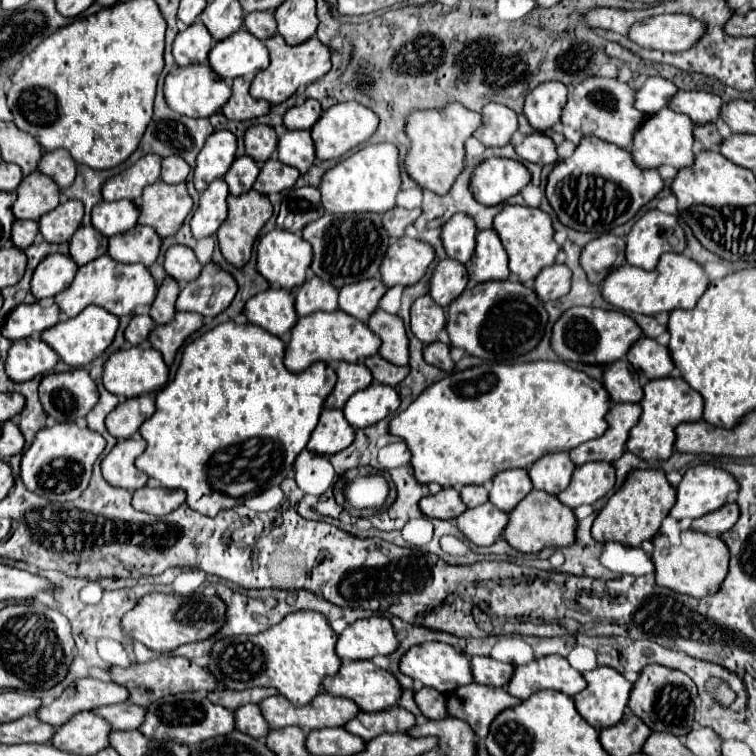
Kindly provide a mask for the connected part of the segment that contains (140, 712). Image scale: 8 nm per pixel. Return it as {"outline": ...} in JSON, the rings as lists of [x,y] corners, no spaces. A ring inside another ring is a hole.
{"outline":[[[116,703],[116,705],[106,705],[100,709],[92,709],[92,713],[104,717],[112,725],[114,731],[118,729],[138,729],[140,723],[144,721],[144,707],[136,707],[132,703]]]}

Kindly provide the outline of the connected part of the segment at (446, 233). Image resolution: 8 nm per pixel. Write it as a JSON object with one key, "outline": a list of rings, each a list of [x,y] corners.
{"outline":[[[458,213],[454,215],[448,225],[442,227],[442,243],[450,259],[456,259],[460,263],[468,263],[472,259],[474,247],[476,247],[476,225],[472,217]]]}

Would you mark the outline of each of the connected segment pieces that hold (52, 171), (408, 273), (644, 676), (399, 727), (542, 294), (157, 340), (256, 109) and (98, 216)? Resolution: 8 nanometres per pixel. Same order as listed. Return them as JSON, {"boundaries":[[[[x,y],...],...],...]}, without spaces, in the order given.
{"boundaries":[[[[64,149],[46,151],[40,165],[38,165],[38,171],[52,177],[58,183],[58,187],[64,189],[64,187],[70,187],[76,177],[76,161]]],[[[400,237],[386,251],[386,257],[380,267],[382,281],[388,287],[414,285],[426,275],[432,261],[434,249],[428,243],[420,239]]],[[[646,665],[642,667],[632,687],[628,709],[636,717],[640,717],[652,731],[668,731],[672,735],[684,737],[694,727],[694,699],[696,685],[688,675],[678,669],[668,669],[664,665]]],[[[392,707],[392,709],[384,709],[384,713],[364,713],[360,711],[354,719],[350,719],[344,729],[352,735],[362,737],[364,741],[374,739],[380,733],[404,733],[410,727],[414,727],[414,715],[408,713],[402,707]]],[[[552,265],[548,269],[542,269],[536,277],[534,291],[540,297],[540,301],[556,301],[568,293],[572,285],[572,271],[566,265]]],[[[176,313],[176,317],[168,325],[160,325],[160,327],[152,329],[150,343],[154,349],[158,349],[162,353],[164,363],[172,365],[178,349],[200,327],[202,327],[202,315],[198,315],[198,313]]],[[[244,77],[234,79],[232,83],[232,99],[222,107],[224,115],[232,121],[246,121],[254,117],[262,117],[270,111],[270,103],[264,99],[254,99],[250,93],[250,81]]],[[[128,199],[112,201],[112,203],[102,201],[92,211],[92,225],[106,237],[112,237],[138,225],[138,217],[140,217],[138,213],[140,209]]]]}

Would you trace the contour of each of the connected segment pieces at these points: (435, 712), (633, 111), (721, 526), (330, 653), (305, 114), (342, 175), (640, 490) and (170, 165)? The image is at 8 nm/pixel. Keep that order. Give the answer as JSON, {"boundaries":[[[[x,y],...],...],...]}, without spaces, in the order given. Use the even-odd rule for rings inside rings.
{"boundaries":[[[[422,687],[422,689],[414,691],[414,701],[416,701],[418,709],[422,711],[422,715],[426,715],[428,719],[446,717],[446,695],[444,693]]],[[[606,77],[584,79],[580,85],[576,85],[568,93],[568,105],[562,111],[564,137],[578,145],[582,137],[596,135],[596,137],[602,137],[604,141],[610,141],[610,143],[630,151],[634,131],[646,119],[646,115],[634,107],[634,101],[636,101],[636,89],[632,89],[630,85],[626,85],[618,79],[606,79]]],[[[730,501],[728,505],[720,507],[716,513],[708,513],[708,517],[694,519],[690,529],[700,531],[700,533],[708,533],[708,535],[722,535],[736,525],[738,515],[740,515],[738,505],[734,501]]],[[[316,611],[288,613],[280,625],[256,635],[222,637],[210,651],[210,671],[226,689],[274,687],[292,705],[306,705],[320,693],[320,683],[326,675],[334,675],[340,659],[334,651],[338,635],[330,629],[326,617]]],[[[306,99],[292,109],[286,111],[284,115],[284,125],[288,129],[310,129],[322,115],[322,107],[316,99]]],[[[392,143],[366,145],[354,155],[328,169],[320,183],[322,205],[328,213],[386,213],[394,209],[396,195],[402,187],[400,179],[400,153]]],[[[646,469],[634,471],[628,475],[626,483],[608,499],[604,509],[596,515],[592,525],[592,537],[600,543],[616,541],[628,547],[642,547],[642,541],[656,537],[660,533],[662,521],[668,515],[676,501],[674,487],[666,481],[664,471],[660,469]]],[[[168,157],[162,161],[162,181],[164,183],[182,183],[186,181],[190,167],[180,157]]]]}

